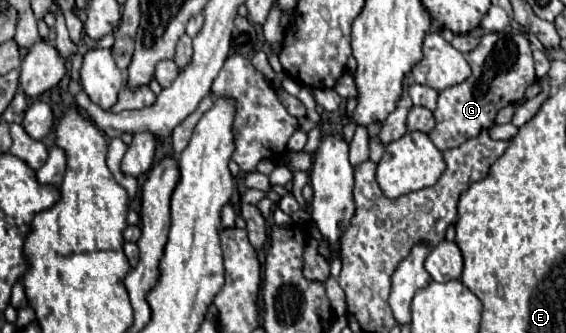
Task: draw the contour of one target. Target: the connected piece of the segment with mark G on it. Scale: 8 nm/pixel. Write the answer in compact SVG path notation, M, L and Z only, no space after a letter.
M518 31L484 35L480 45L466 53L466 61L472 67L472 75L464 83L444 89L438 95L438 107L434 109L436 127L428 133L428 137L440 151L458 147L464 141L480 135L480 131L490 129L496 113L504 107L502 99L514 99L516 103L524 97L524 91L536 83L530 43Z

